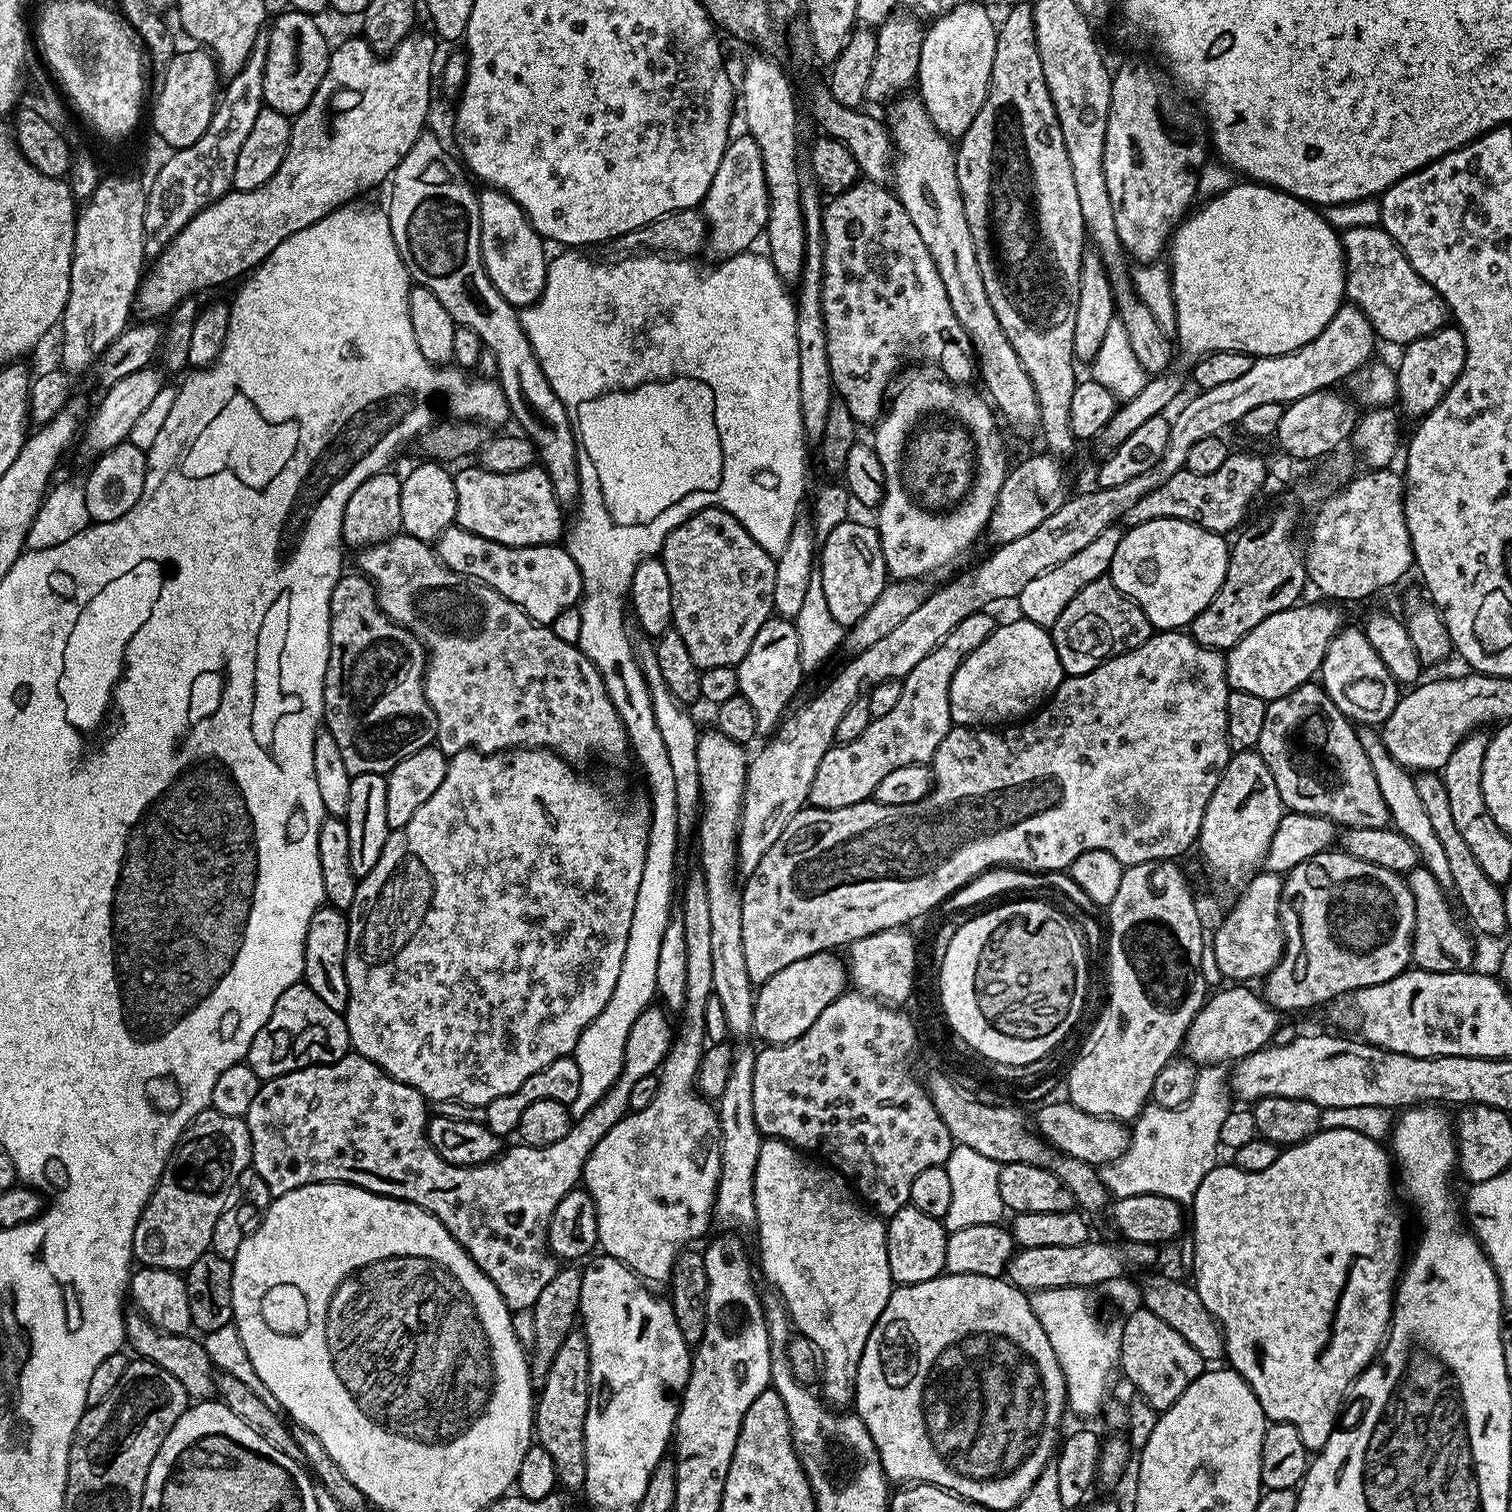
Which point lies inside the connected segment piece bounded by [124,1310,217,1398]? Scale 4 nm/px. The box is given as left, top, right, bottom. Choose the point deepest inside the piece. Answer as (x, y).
(175, 1351)

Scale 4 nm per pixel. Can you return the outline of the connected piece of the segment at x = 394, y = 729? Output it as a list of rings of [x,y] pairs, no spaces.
[[[363,574],[355,575],[341,575],[330,594],[330,658],[324,679],[322,720],[326,731],[334,734],[334,742],[338,742],[338,750],[342,750],[342,762],[346,762],[348,772],[353,776],[364,772],[387,774],[398,762],[435,741],[436,715],[424,698],[424,650],[414,642],[412,633],[401,624],[393,624],[380,611],[373,581]]]

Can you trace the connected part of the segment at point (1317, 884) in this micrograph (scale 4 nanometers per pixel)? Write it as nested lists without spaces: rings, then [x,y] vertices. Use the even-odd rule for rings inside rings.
[[[1329,850],[1319,852],[1291,868],[1283,877],[1284,885],[1280,895],[1280,929],[1284,932],[1284,953],[1279,962],[1272,967],[1272,971],[1263,977],[1262,995],[1270,1007],[1282,1014],[1300,1012],[1303,1008],[1312,1008],[1315,1004],[1327,1005],[1343,992],[1353,992],[1359,988],[1378,986],[1382,982],[1390,982],[1398,974],[1406,971],[1412,964],[1412,935],[1414,934],[1414,910],[1416,899],[1408,886],[1407,879],[1401,873],[1382,870],[1382,866],[1373,866],[1371,862],[1362,862],[1362,858],[1354,858],[1343,850]]]

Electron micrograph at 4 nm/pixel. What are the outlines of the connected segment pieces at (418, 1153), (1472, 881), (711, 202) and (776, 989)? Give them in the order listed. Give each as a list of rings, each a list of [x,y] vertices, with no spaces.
[[[660,1006],[654,1007],[645,1007],[638,1014],[633,1025],[630,1026],[624,1046],[624,1069],[620,1072],[620,1077],[616,1079],[611,1090],[593,1108],[589,1109],[584,1116],[579,1117],[572,1127],[568,1129],[566,1138],[554,1142],[554,1146],[535,1148],[534,1146],[517,1143],[515,1145],[516,1148],[510,1149],[509,1152],[507,1149],[495,1162],[476,1164],[472,1168],[446,1162],[433,1150],[432,1143],[430,1143],[426,1135],[430,1119],[429,1101],[425,1100],[418,1090],[414,1090],[410,1085],[396,1081],[387,1072],[382,1071],[373,1060],[367,1060],[365,1056],[349,1054],[340,1060],[335,1060],[333,1064],[311,1064],[309,1068],[294,1070],[290,1074],[282,1074],[281,1076],[274,1077],[272,1080],[266,1080],[261,1083],[258,1094],[254,1094],[254,1102],[250,1102],[250,1110],[246,1117],[248,1129],[250,1130],[250,1142],[252,1143],[251,1171],[258,1173],[262,1178],[262,1182],[266,1182],[266,1186],[273,1197],[281,1196],[290,1190],[301,1188],[307,1184],[335,1182],[337,1184],[353,1184],[359,1188],[365,1188],[368,1192],[376,1192],[379,1196],[392,1196],[394,1199],[404,1200],[408,1204],[417,1204],[422,1210],[429,1212],[431,1216],[436,1216],[438,1222],[442,1222],[442,1226],[446,1226],[446,1230],[450,1230],[453,1238],[468,1251],[468,1257],[480,1267],[482,1274],[486,1274],[486,1278],[490,1278],[490,1282],[494,1282],[494,1286],[498,1286],[498,1290],[502,1294],[502,1298],[508,1308],[512,1309],[513,1312],[523,1308],[532,1309],[538,1294],[542,1294],[542,1289],[546,1287],[546,1282],[550,1282],[550,1278],[554,1278],[558,1267],[557,1257],[553,1256],[552,1252],[548,1249],[548,1223],[558,1206],[558,1202],[562,1202],[564,1195],[571,1188],[575,1188],[581,1183],[584,1175],[584,1163],[590,1154],[590,1150],[594,1150],[594,1146],[598,1141],[629,1111],[628,1099],[630,1098],[631,1087],[639,1080],[651,1077],[663,1065],[664,1059],[668,1057],[668,1049],[672,1047],[674,1039],[674,1028],[673,1025],[672,1028],[668,1025],[666,1018],[668,1016],[665,1009]]]
[[[1421,772],[1419,773],[1419,775],[1416,776],[1416,785],[1418,786],[1418,798],[1422,798],[1422,806],[1426,806],[1426,815],[1430,817],[1430,823],[1434,825],[1434,834],[1438,834],[1438,842],[1442,842],[1442,850],[1443,852],[1446,853],[1446,858],[1448,859],[1448,863],[1450,865],[1450,878],[1452,879],[1451,887],[1453,889],[1456,888],[1457,897],[1455,896],[1455,899],[1458,901],[1458,904],[1459,904],[1458,899],[1460,899],[1460,904],[1462,907],[1464,907],[1465,913],[1463,912],[1463,915],[1466,917],[1466,920],[1467,920],[1466,915],[1468,915],[1469,921],[1467,920],[1467,923],[1471,925],[1473,929],[1475,929],[1474,927],[1476,927],[1477,930],[1480,931],[1481,934],[1484,936],[1500,936],[1503,934],[1504,931],[1509,931],[1510,926],[1506,922],[1506,902],[1504,901],[1503,887],[1501,887],[1501,885],[1499,884],[1495,884],[1494,882],[1490,882],[1490,878],[1488,878],[1486,874],[1482,872],[1482,866],[1478,866],[1478,861],[1477,859],[1474,858],[1474,853],[1471,852],[1470,846],[1466,846],[1466,838],[1462,838],[1462,834],[1458,830],[1458,826],[1454,826],[1454,818],[1452,816],[1452,811],[1450,810],[1450,797],[1446,795],[1446,786],[1444,785],[1443,775],[1440,775],[1434,772]]]
[[[741,134],[733,139],[728,149],[722,154],[722,162],[714,174],[714,182],[710,182],[710,190],[704,196],[702,215],[708,227],[707,243],[717,252],[717,257],[727,258],[738,256],[741,252],[747,252],[753,247],[756,239],[765,235],[768,227],[768,187],[762,170],[762,158],[756,143],[751,136]]]
[[[835,951],[810,954],[806,958],[798,958],[798,962],[790,962],[790,966],[782,966],[778,974],[763,981],[755,993],[754,1018],[752,1031],[764,1039],[765,1045],[785,1044],[810,1030],[814,1026],[814,1018],[830,1006],[830,1002],[844,995],[850,977],[843,959],[836,957]]]

